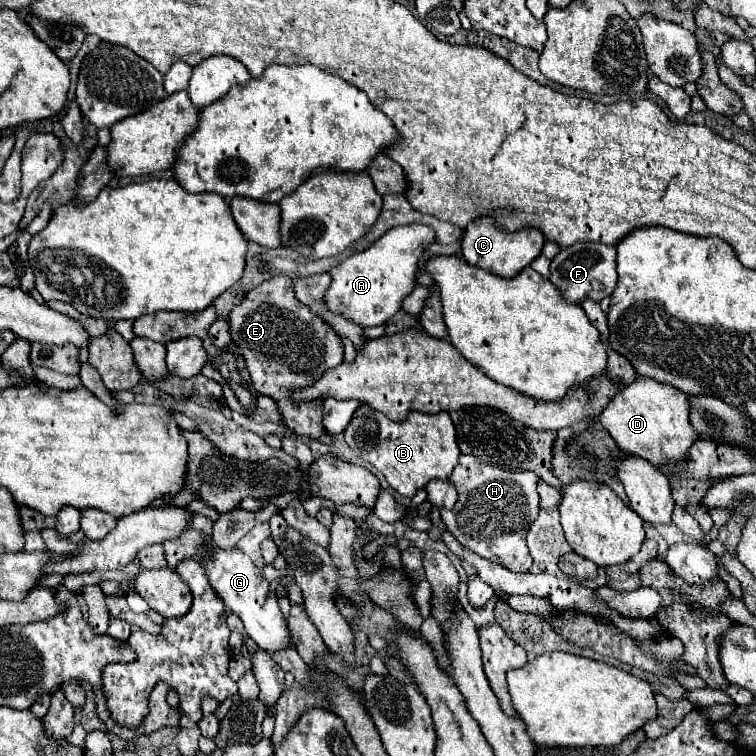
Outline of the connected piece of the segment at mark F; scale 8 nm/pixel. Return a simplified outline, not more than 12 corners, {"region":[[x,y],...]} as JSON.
{"region":[[578,242],[550,264],[562,298],[600,302],[616,288],[616,248]]}

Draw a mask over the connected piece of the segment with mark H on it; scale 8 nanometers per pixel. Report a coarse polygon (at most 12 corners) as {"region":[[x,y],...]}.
{"region":[[462,454],[442,510],[470,552],[528,572],[538,476]]}

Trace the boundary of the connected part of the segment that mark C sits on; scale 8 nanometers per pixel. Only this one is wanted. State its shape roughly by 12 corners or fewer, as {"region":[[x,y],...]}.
{"region":[[490,218],[470,222],[462,256],[470,266],[514,278],[542,252],[534,228],[514,234]]}

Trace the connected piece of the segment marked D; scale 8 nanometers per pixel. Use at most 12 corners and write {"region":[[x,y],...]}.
{"region":[[638,376],[600,414],[624,452],[686,458],[688,398]]}

